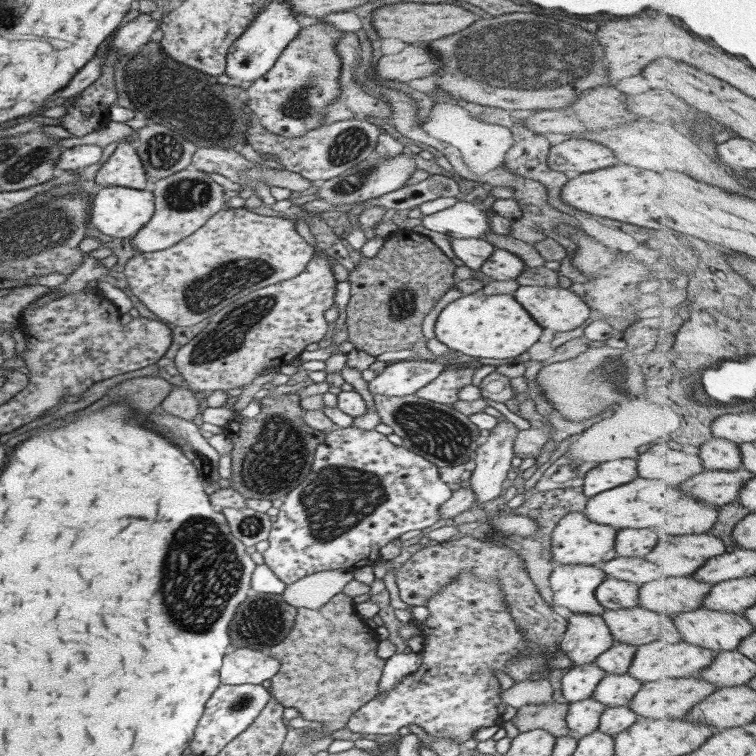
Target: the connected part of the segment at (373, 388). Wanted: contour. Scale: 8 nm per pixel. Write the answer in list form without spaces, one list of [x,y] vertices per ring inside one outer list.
[[[412,360],[389,362],[381,373],[367,383],[367,389],[371,394],[380,394],[388,397],[398,397],[417,393],[418,390],[429,384],[446,366],[433,363],[433,360]]]

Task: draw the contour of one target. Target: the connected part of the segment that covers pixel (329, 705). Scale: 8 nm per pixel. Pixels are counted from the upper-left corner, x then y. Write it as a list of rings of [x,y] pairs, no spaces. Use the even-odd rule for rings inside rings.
[[[342,593],[335,596],[317,609],[296,609],[293,626],[287,636],[279,644],[265,650],[267,656],[275,658],[280,663],[279,670],[270,678],[268,689],[271,697],[279,702],[279,706],[293,708],[299,714],[299,718],[320,723],[321,728],[316,728],[319,738],[345,728],[349,717],[363,706],[363,703],[369,702],[375,696],[384,666],[384,661],[376,656],[376,645],[382,637],[382,632],[370,629],[363,623],[360,616],[355,613],[351,597]]]

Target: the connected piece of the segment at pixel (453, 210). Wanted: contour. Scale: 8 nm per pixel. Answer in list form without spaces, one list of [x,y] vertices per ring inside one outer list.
[[[463,200],[455,202],[452,206],[439,210],[433,214],[427,214],[421,216],[421,226],[425,230],[431,230],[431,232],[441,232],[441,234],[447,234],[450,238],[484,238],[489,228],[489,220],[485,213],[481,211],[481,208],[472,203],[465,202]]]

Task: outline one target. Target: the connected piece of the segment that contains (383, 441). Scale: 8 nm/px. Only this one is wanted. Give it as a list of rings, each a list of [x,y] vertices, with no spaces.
[[[338,427],[327,433],[323,442],[317,444],[309,474],[303,478],[297,486],[283,496],[282,504],[279,507],[279,513],[276,515],[277,520],[270,527],[270,532],[267,536],[269,547],[262,553],[263,563],[272,570],[276,578],[279,578],[286,586],[299,580],[299,578],[307,577],[311,574],[316,574],[324,570],[346,569],[353,570],[363,566],[373,566],[380,559],[379,550],[389,542],[399,539],[399,537],[411,530],[422,531],[435,524],[440,519],[440,508],[443,502],[447,502],[451,498],[453,486],[445,483],[438,475],[438,468],[425,460],[422,456],[403,448],[395,446],[387,440],[385,435],[376,432],[374,429],[361,430],[355,427]]]

